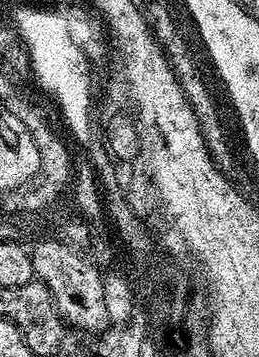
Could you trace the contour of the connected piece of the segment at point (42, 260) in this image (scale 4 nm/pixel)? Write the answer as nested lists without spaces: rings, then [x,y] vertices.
[[[42,238],[32,246],[32,264],[35,275],[52,292],[52,300],[67,327],[75,326],[78,330],[107,329],[104,278],[102,274],[95,276],[91,267],[86,266],[82,252],[74,251],[54,238]]]

